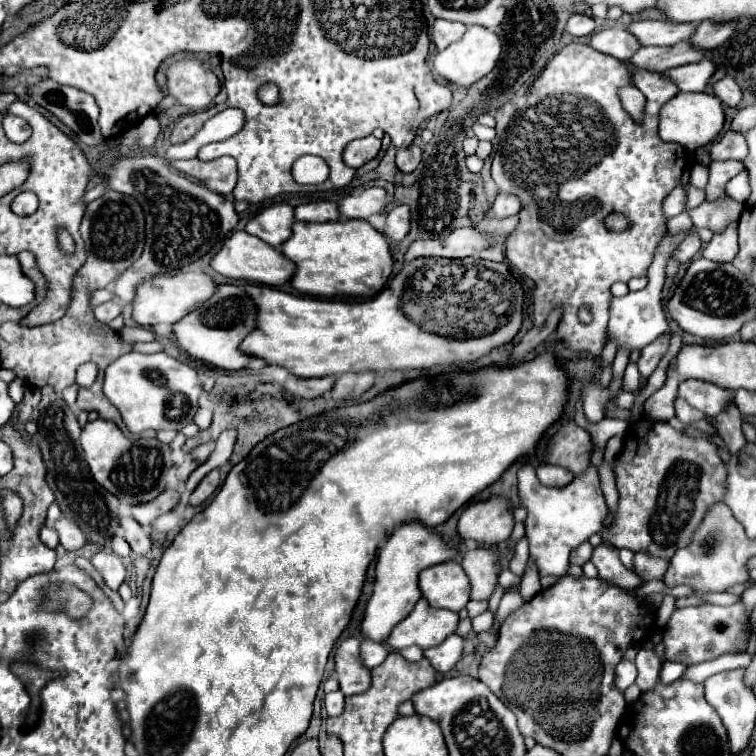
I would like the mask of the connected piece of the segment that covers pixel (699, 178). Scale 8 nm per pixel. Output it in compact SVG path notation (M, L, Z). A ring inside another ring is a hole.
M694 163L690 171L690 183L698 189L704 189L708 183L708 167L702 163Z

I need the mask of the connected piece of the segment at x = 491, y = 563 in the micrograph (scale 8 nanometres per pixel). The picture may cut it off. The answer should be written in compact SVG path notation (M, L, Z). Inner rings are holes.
M476 547L464 553L462 567L472 581L472 599L488 601L498 585L498 551Z

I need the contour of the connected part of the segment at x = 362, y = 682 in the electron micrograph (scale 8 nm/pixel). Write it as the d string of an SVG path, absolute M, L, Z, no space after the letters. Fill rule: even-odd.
M350 637L344 639L334 655L336 661L336 673L338 673L338 683L340 691L344 695L356 695L368 689L370 683L370 673L358 659L358 639Z

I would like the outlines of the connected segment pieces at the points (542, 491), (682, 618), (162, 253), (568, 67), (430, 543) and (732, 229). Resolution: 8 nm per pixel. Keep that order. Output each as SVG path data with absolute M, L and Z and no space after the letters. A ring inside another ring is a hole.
M526 463L518 469L518 493L522 505L528 509L528 519L524 521L526 537L530 539L530 557L536 561L540 577L566 575L570 567L570 551L582 541L588 541L590 535L596 535L604 529L602 521L608 513L608 507L604 507L604 495L600 491L596 467L590 463L588 469L582 471L582 475L576 475L566 487L546 487L538 481L534 467Z
M742 601L734 603L730 607L700 605L700 607L676 609L666 625L666 631L664 631L666 659L680 661L686 665L710 661L724 653L736 653L740 647L744 647L748 637L750 637L748 617L744 615Z
M224 109L222 113L208 119L192 139L171 145L162 157L120 157L112 167L102 167L102 175L108 181L108 187L126 195L132 195L144 209L146 217L146 245L142 257L124 271L122 277L114 283L114 293L122 303L130 303L136 295L136 287L150 275L170 275L224 243L230 231L238 223L234 203L206 185L188 179L184 173L170 167L171 161L194 159L199 149L220 139L228 139L244 125L244 115L238 109Z
M570 43L546 65L532 85L526 107L516 113L498 141L492 161L492 177L502 193L516 195L522 203L518 227L510 239L506 239L506 257L520 273L536 283L534 323L538 327L544 325L548 313L552 313L552 309L560 309L562 319L558 323L556 337L572 351L600 357L606 341L606 307L612 297L610 285L616 281L626 283L632 277L646 277L654 251L666 235L662 201L680 183L680 175L686 169L686 149L678 143L662 141L658 137L658 121L662 105L676 95L678 87L660 73L636 68L632 72L624 61L602 55L590 45ZM631 83L648 99L646 119L642 125L634 123L618 97L618 89ZM610 213L624 213L632 221L630 229L622 233L608 231L604 227L604 219ZM582 305L592 313L592 323L588 325L578 319Z
M406 523L400 529L392 533L388 543L380 551L380 559L376 565L376 581L374 581L374 593L366 605L364 621L362 621L362 635L384 643L386 635L394 629L398 621L402 621L416 605L416 601L422 597L418 587L418 575L422 569L430 565L438 565L442 561L456 559L458 549L442 539L440 533L428 531L420 523Z
M732 221L724 231L716 233L702 251L706 259L716 263L732 261L736 253L738 253L738 221Z

